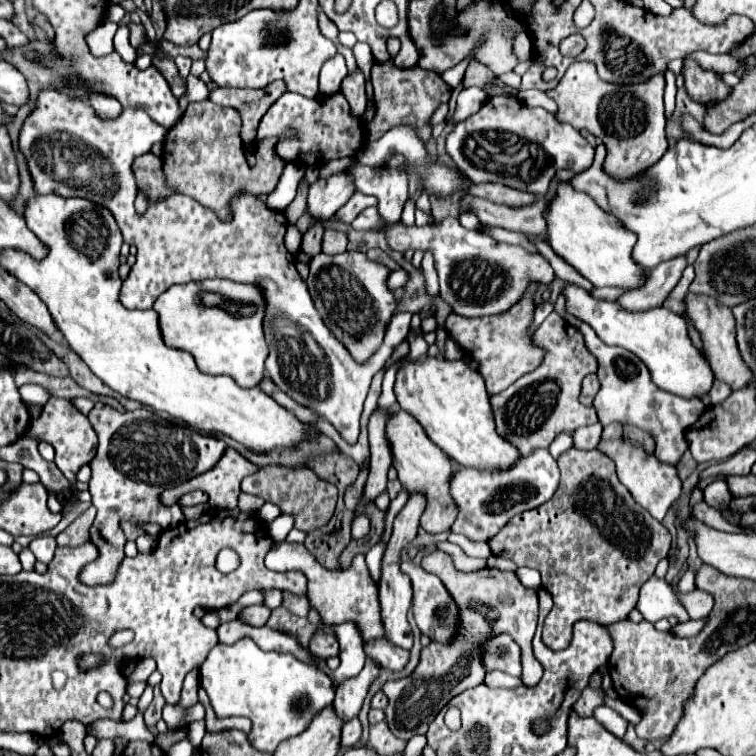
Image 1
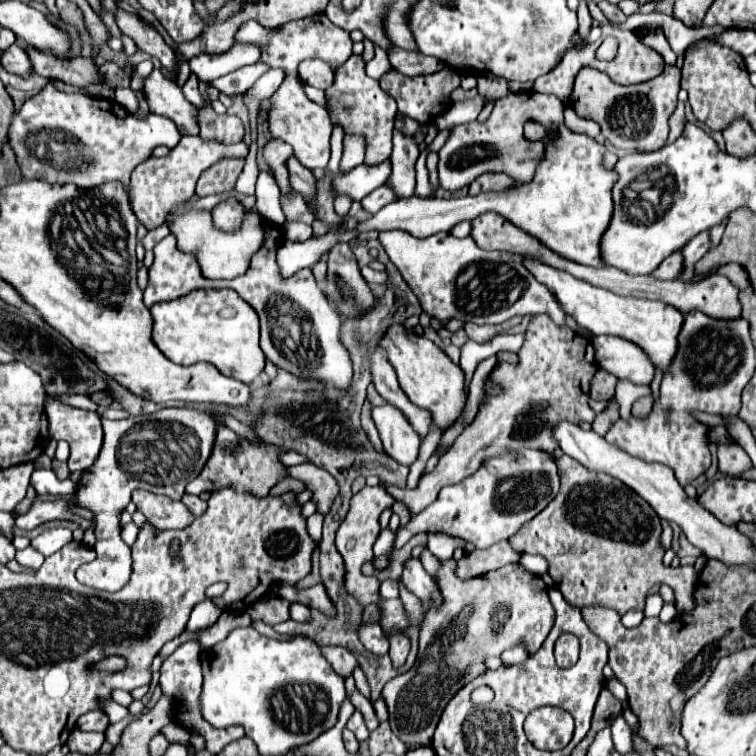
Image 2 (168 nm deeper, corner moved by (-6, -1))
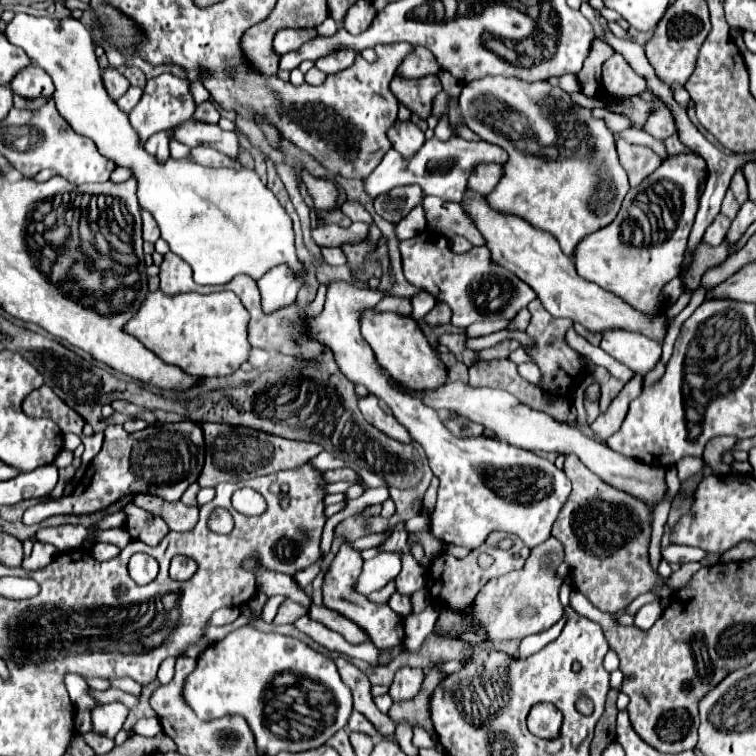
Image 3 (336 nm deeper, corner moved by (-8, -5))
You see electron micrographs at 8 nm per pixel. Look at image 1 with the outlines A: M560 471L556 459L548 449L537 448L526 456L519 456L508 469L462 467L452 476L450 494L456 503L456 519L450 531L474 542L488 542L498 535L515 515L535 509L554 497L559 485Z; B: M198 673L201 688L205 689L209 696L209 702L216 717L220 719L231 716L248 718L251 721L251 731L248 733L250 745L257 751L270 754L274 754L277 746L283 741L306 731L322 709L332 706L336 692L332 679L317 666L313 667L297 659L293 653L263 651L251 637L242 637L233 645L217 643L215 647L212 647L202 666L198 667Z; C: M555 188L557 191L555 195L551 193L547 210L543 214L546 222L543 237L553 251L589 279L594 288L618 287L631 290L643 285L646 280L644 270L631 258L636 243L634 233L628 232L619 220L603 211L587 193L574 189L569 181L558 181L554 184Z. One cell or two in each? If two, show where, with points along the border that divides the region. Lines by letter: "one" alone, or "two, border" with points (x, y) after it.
A: one
B: one
C: one

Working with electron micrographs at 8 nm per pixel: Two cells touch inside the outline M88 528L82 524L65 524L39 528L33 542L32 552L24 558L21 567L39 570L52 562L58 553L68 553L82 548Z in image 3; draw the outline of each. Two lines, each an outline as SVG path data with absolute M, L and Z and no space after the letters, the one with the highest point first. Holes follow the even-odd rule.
M82 524L55 525L48 528L39 528L35 539L52 544L60 550L60 553L68 553L82 548L87 533L88 528L85 528Z
M34 539L32 552L24 558L21 567L27 570L39 570L47 566L48 562L52 562L55 555L60 553L59 549L49 543L40 542Z

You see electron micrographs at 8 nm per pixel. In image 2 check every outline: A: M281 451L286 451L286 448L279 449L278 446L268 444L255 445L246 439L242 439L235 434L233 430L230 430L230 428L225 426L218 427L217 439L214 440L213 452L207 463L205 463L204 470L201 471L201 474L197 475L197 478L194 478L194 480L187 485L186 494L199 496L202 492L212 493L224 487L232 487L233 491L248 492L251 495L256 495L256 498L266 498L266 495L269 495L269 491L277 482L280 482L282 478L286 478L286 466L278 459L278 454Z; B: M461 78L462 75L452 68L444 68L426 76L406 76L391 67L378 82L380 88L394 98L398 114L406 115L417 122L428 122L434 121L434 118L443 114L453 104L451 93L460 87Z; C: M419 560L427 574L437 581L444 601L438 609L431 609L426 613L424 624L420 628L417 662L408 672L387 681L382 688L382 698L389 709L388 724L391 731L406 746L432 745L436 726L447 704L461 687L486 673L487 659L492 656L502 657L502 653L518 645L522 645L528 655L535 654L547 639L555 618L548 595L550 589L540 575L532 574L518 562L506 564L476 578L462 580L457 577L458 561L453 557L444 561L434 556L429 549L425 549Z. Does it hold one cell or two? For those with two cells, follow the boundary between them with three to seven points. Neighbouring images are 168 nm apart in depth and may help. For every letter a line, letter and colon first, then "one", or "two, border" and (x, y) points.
A: one
B: one
C: one

